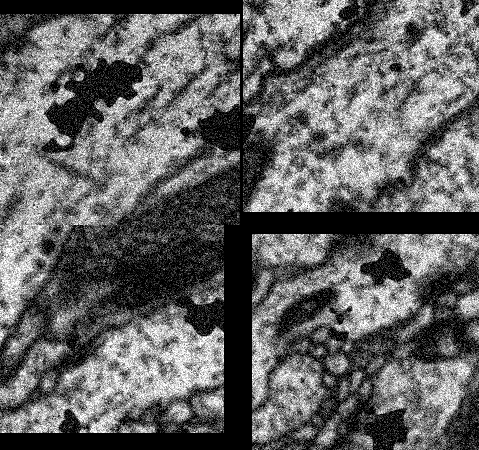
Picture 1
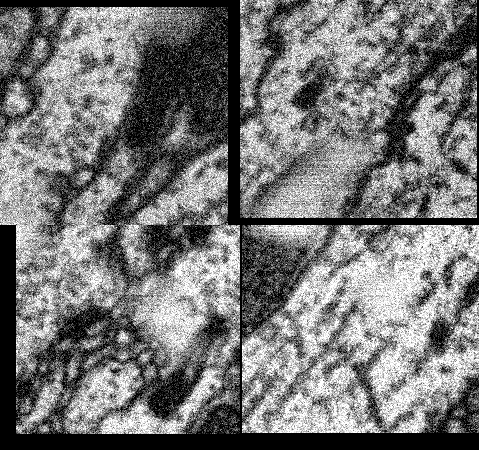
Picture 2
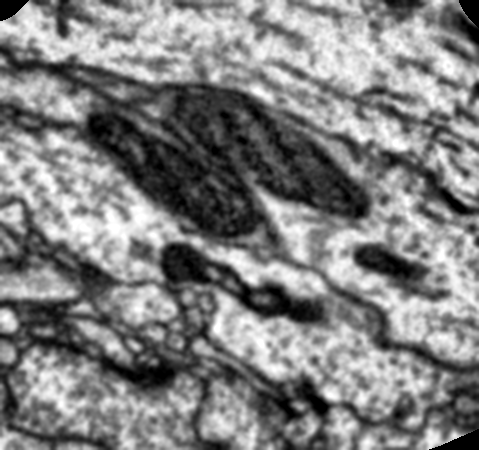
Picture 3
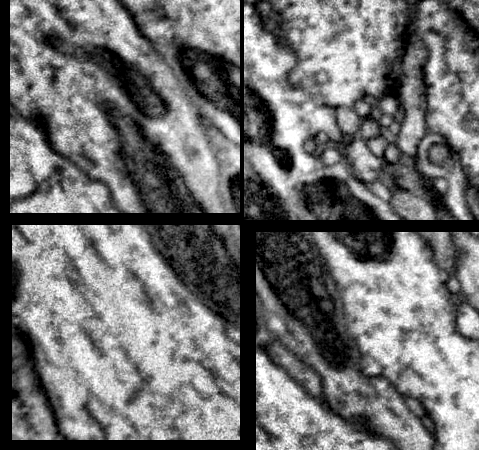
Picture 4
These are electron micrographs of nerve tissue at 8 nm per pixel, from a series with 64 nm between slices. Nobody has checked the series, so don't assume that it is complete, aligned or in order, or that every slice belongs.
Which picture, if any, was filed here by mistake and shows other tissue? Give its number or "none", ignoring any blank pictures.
none

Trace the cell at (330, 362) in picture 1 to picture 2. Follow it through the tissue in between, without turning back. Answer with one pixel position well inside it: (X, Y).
(123, 339)

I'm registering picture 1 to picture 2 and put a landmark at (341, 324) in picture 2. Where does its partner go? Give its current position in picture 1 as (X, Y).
(92, 168)

